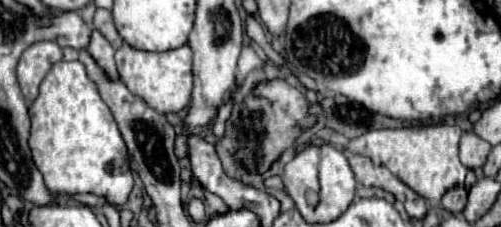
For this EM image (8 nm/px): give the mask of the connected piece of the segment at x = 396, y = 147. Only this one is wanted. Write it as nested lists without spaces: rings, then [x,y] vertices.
[[[424,126],[424,128],[398,128],[398,130],[372,130],[366,132],[364,136],[358,136],[354,140],[350,140],[344,150],[352,152],[352,154],[360,154],[370,158],[374,164],[386,166],[394,176],[400,176],[400,180],[404,180],[404,184],[408,184],[416,194],[424,196],[432,208],[440,208],[440,200],[442,196],[454,188],[454,186],[462,186],[464,184],[464,176],[466,176],[466,166],[460,162],[458,158],[458,142],[460,142],[462,130],[460,126]]]

